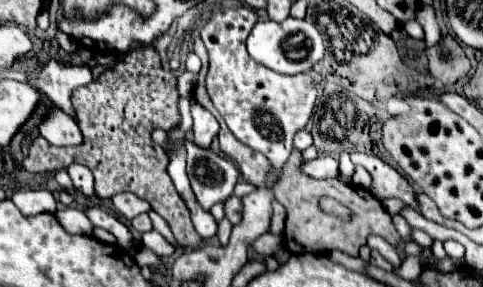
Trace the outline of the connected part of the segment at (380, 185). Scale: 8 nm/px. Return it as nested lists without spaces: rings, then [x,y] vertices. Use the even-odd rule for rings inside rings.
[[[354,152],[352,154],[352,162],[364,166],[370,176],[372,176],[372,186],[370,192],[378,198],[398,198],[404,204],[410,204],[412,208],[418,210],[418,202],[414,198],[414,188],[410,186],[410,182],[400,176],[392,166],[388,166],[386,162],[382,162],[378,156],[370,156],[370,154],[360,154]]]

